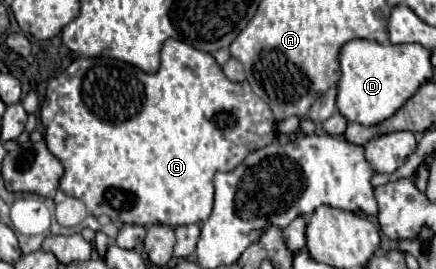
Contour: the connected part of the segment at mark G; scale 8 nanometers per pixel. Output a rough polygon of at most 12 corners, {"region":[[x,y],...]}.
{"region":[[212,54],[78,58],[40,107],[60,190],[186,226],[276,136]]}

